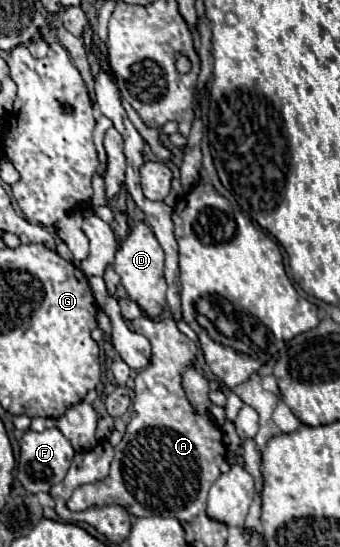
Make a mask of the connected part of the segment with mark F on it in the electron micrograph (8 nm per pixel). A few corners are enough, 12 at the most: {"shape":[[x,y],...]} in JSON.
{"shape":[[57,427],[27,431],[17,479],[31,493],[63,481],[73,455]]}

